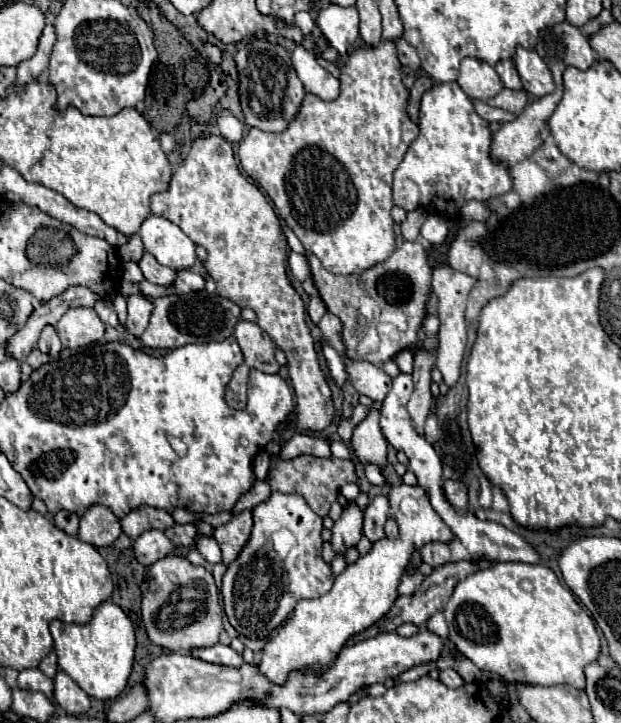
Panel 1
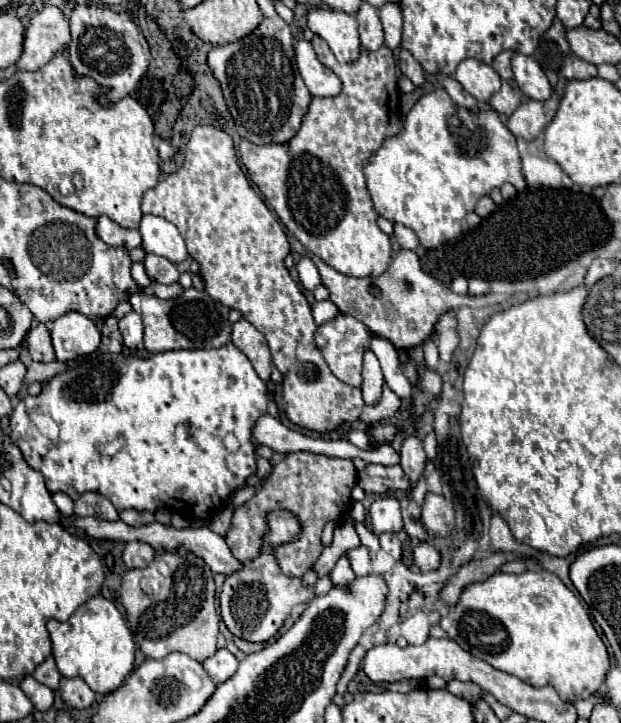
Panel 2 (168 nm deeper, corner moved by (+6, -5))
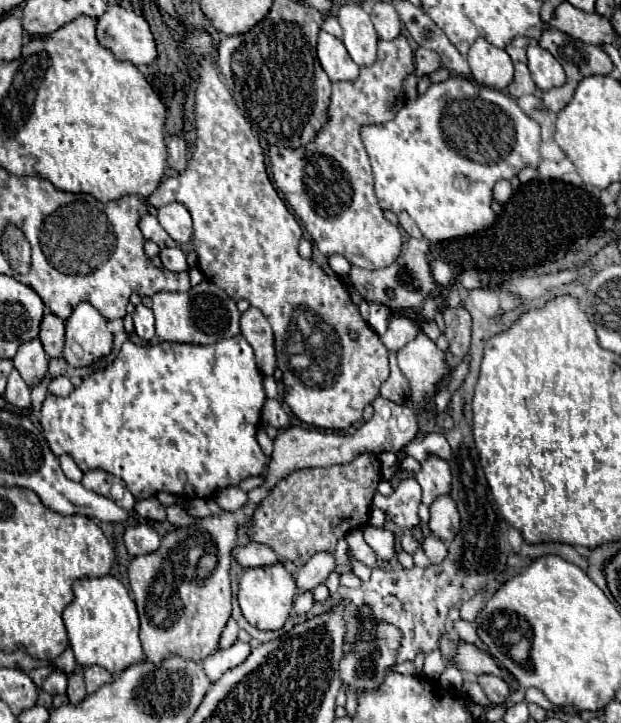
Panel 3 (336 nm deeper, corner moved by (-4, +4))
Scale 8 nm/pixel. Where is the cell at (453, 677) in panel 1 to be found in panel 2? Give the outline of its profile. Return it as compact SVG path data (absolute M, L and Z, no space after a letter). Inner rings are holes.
M450 679L448 685L446 685L446 689L450 693L454 693L456 697L462 697L462 699L466 699L470 703L478 701L480 693L482 693L482 689L476 683L464 683L464 681L458 681L458 679Z

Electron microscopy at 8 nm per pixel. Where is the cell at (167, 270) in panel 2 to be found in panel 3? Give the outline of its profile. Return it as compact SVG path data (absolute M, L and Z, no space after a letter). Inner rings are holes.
M162 248L160 260L162 260L164 268L172 270L172 272L182 272L182 270L188 268L186 256L184 256L184 252L180 248Z

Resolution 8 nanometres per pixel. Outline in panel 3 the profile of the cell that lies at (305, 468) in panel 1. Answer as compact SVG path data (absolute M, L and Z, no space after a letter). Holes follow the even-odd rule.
M368 452L342 466L296 470L280 480L256 508L254 518L246 526L248 536L254 542L270 546L280 558L294 566L306 564L316 552L332 554L340 538L344 538L350 530L358 530L368 524L372 498L380 480L380 460L376 454Z

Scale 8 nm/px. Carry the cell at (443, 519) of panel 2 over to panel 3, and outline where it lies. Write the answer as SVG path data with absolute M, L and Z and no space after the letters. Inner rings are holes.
M438 496L430 506L430 530L442 542L452 542L460 528L460 516L450 496Z

